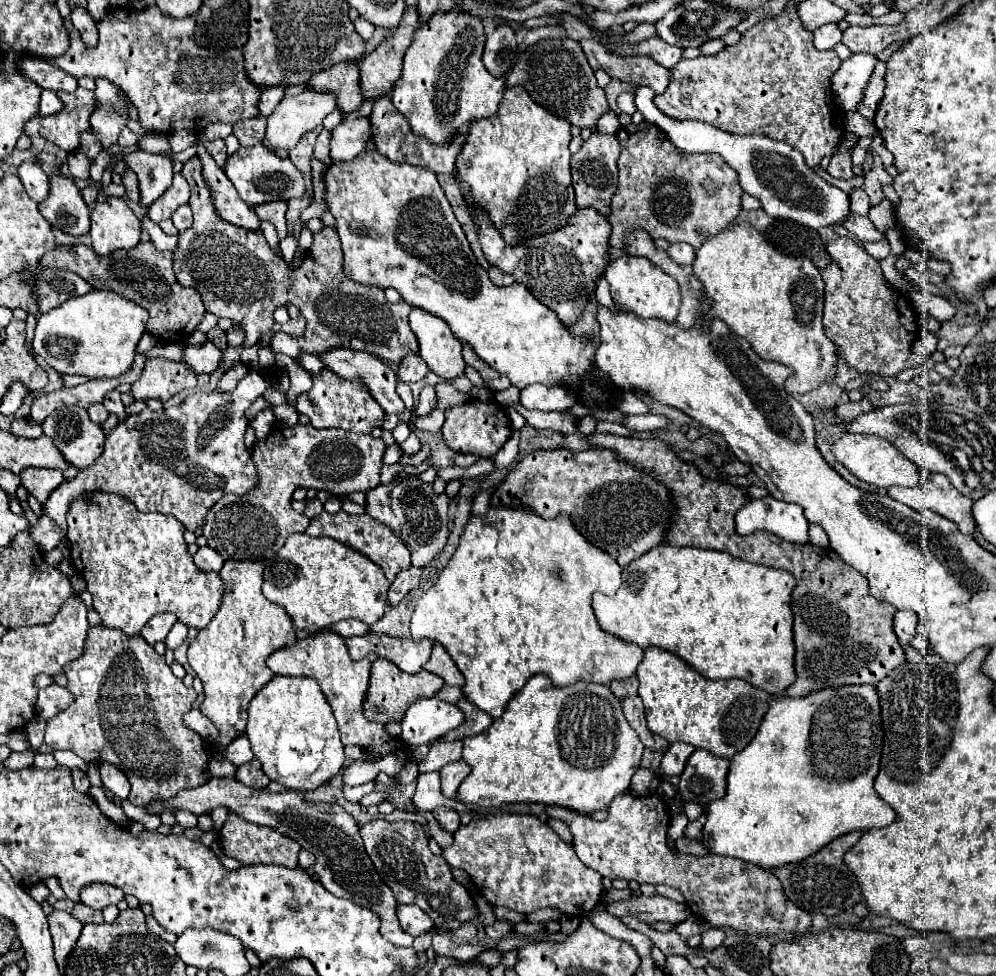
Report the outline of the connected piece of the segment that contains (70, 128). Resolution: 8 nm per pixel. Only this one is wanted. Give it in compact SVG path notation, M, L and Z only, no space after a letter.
M76 88L76 92L58 92L62 100L62 110L54 116L32 118L24 126L26 136L42 136L66 152L74 152L80 144L80 134L90 130L90 116L94 114L98 100L94 92L86 88Z

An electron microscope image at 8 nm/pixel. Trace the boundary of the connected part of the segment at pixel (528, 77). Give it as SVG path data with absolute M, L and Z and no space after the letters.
M540 40L530 46L506 78L506 86L522 86L536 104L546 108L550 114L568 120L578 128L596 128L598 118L610 110L606 94L598 88L594 70L586 62L586 56L576 40Z

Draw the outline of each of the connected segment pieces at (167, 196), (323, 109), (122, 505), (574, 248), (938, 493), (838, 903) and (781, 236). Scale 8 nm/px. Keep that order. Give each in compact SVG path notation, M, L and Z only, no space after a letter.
M196 156L184 162L182 174L174 174L172 186L148 208L148 216L156 224L168 220L174 210L190 198L188 204L194 212L194 224L178 234L178 246L172 252L176 280L202 294L206 312L212 312L218 318L228 318L236 328L242 328L242 346L254 346L262 334L272 332L272 314L278 306L294 304L308 322L306 352L310 354L342 346L378 354L400 364L406 354L418 352L418 340L408 326L410 306L402 300L398 304L388 304L384 290L346 280L340 268L340 238L332 226L324 226L314 234L314 244L298 270L288 268L282 258L274 256L262 232L234 226L218 216L214 204L210 202L208 184L202 176L202 164Z
M304 90L294 98L290 98L290 96L282 98L280 104L274 108L274 112L268 116L264 146L270 148L270 150L278 150L278 148L290 150L290 148L294 148L306 132L320 126L322 120L334 110L336 110L336 98L334 98L334 94L326 94L326 92Z
M94 490L92 494L72 500L66 522L70 528L68 542L72 564L86 580L86 588L94 598L94 610L100 614L104 626L120 628L126 636L136 636L152 616L160 612L172 612L176 614L178 622L200 630L206 628L206 624L218 612L224 596L220 572L204 572L194 564L192 554L184 542L186 528L174 516L160 512L140 512L124 496Z
M472 208L468 210L476 222L486 260L502 272L512 274L516 282L522 282L544 306L556 312L560 322L570 330L584 314L590 294L596 290L598 278L604 274L604 268L610 262L608 238L612 226L608 218L592 208L578 210L576 216L572 216L572 224L568 224L568 228L554 232L552 236L540 236L516 248L508 248L504 240L500 240L500 232L496 232L492 224L480 216L480 212L472 212Z
M922 470L922 480L914 488L900 488L892 486L888 488L888 496L896 502L906 504L912 510L930 510L936 512L948 520L952 520L962 534L972 534L976 530L976 524L972 524L972 500L968 496L962 496L952 488L950 480L932 470Z
M850 832L846 836L836 838L828 846L824 846L820 852L808 856L806 860L798 862L798 864L792 862L792 864L772 868L774 876L782 882L786 898L810 914L820 912L824 916L836 916L840 912L848 912L848 910L852 910L854 904L862 902L860 886L856 884L856 878L844 864L846 850L852 848L860 840L860 836L862 836L862 832Z
M774 220L764 232L764 238L786 256L810 258L818 270L824 270L828 264L828 252L820 234L808 226L790 220Z

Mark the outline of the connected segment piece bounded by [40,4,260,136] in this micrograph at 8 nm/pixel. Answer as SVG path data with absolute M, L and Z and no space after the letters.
M154 4L146 10L134 10L130 6L112 8L106 16L96 22L98 30L98 44L88 46L80 38L80 32L70 24L70 20L64 20L64 26L70 36L70 48L62 56L54 58L40 58L48 64L58 66L66 74L74 78L106 78L112 84L116 84L124 94L130 98L130 102L138 110L138 124L146 130L162 132L162 134L174 134L178 130L190 130L194 132L194 124L198 122L226 122L234 124L238 120L248 120L258 116L258 98L260 90L254 84L248 84L244 76L244 60L240 50L206 50L196 46L194 42L194 18L170 18L164 16Z

